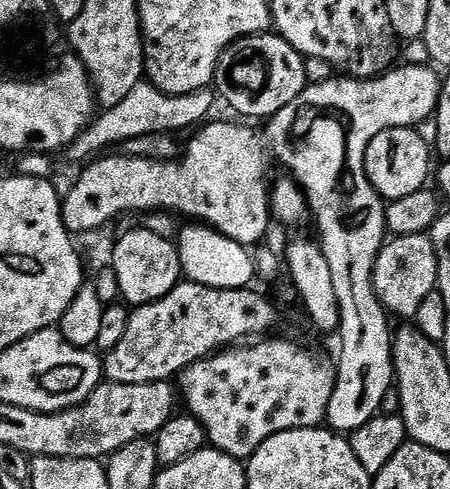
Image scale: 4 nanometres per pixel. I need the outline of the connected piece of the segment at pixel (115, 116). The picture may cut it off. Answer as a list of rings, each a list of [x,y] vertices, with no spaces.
[[[144,80],[133,88],[133,92],[129,92],[129,96],[125,96],[125,100],[104,109],[104,114],[100,113],[94,119],[93,125],[82,135],[81,140],[67,147],[66,157],[83,158],[94,150],[103,150],[114,142],[126,144],[131,138],[142,134],[166,134],[175,132],[173,130],[185,130],[189,126],[198,127],[208,117],[206,114],[214,108],[215,102],[216,95],[210,89],[196,90],[193,94],[164,94],[158,86]]]

